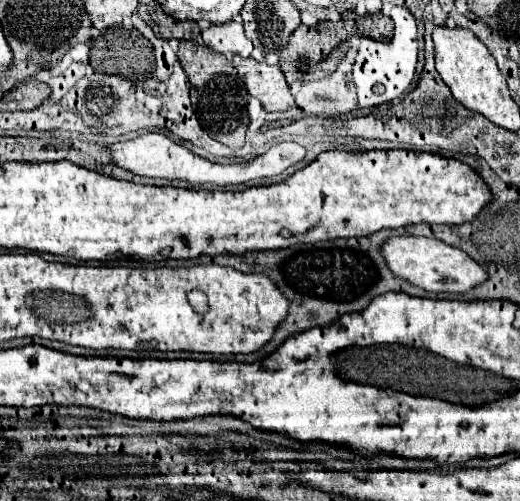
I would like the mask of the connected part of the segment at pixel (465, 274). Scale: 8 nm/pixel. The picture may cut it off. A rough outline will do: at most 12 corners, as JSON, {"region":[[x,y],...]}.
{"region":[[391,237],[383,257],[425,291],[467,293],[489,279],[441,239]]}

